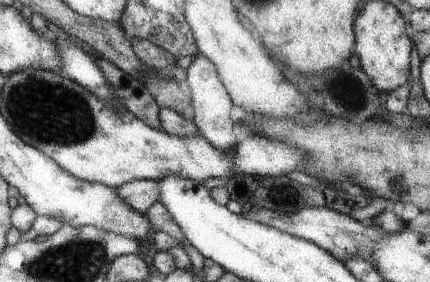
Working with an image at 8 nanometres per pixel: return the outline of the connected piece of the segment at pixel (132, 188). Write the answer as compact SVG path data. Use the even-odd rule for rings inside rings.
M136 179L115 187L116 194L128 202L136 212L145 212L158 201L158 182L152 179Z

